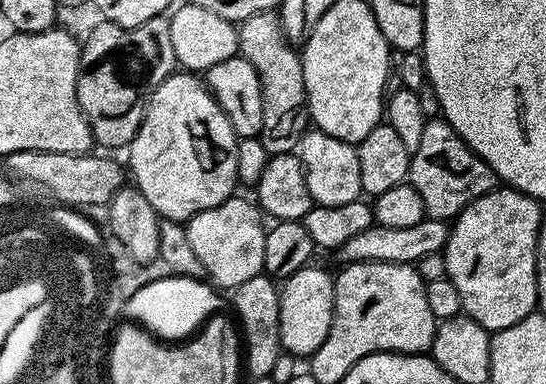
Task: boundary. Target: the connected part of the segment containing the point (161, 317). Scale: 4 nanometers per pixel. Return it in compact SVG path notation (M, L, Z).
M175 277L154 278L139 289L125 302L124 316L128 320L141 324L154 336L167 341L181 341L192 336L210 317L220 309L220 297L208 282L200 278Z

